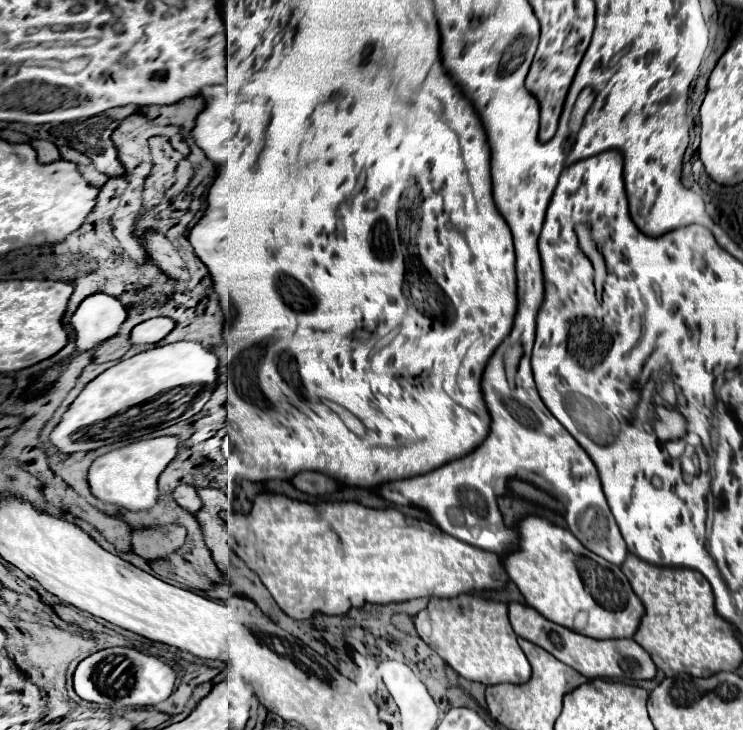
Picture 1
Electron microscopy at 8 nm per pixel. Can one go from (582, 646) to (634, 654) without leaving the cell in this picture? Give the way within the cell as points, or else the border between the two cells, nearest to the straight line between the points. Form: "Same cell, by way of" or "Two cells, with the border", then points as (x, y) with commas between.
Same cell, by way of (609, 645)

